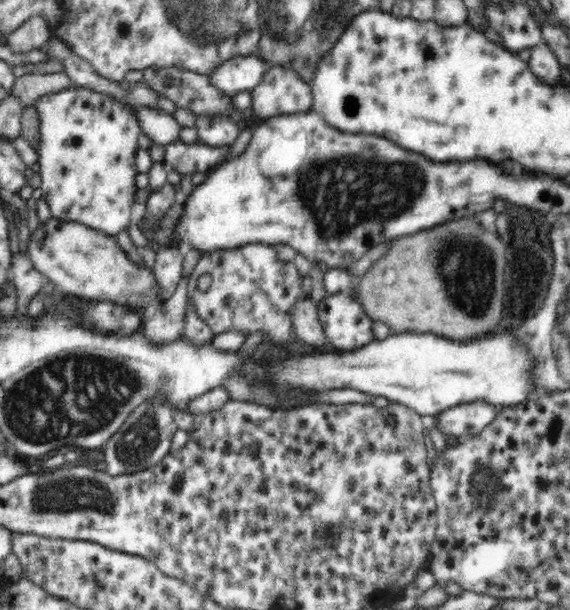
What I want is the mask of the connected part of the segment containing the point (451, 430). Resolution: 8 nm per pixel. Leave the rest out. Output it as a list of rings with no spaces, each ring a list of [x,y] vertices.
[[[484,402],[466,403],[442,411],[437,426],[444,436],[463,439],[482,432],[497,412]]]

